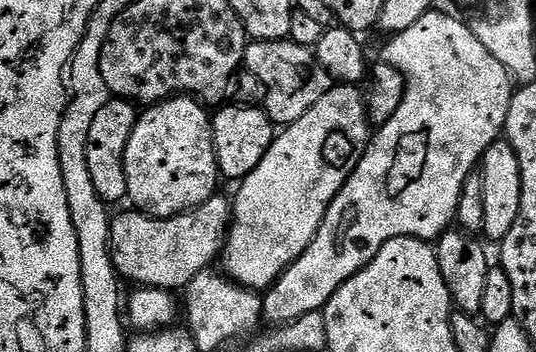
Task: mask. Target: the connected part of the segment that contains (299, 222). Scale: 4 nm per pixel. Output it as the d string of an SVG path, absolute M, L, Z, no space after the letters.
M355 84L332 85L331 91L321 96L301 120L286 127L276 137L269 152L265 152L265 160L261 160L261 164L238 183L239 191L233 194L231 228L221 251L222 273L232 282L238 282L248 290L266 291L303 255L317 236L329 204L357 168L373 137L373 127L367 120L365 94L359 89Z

